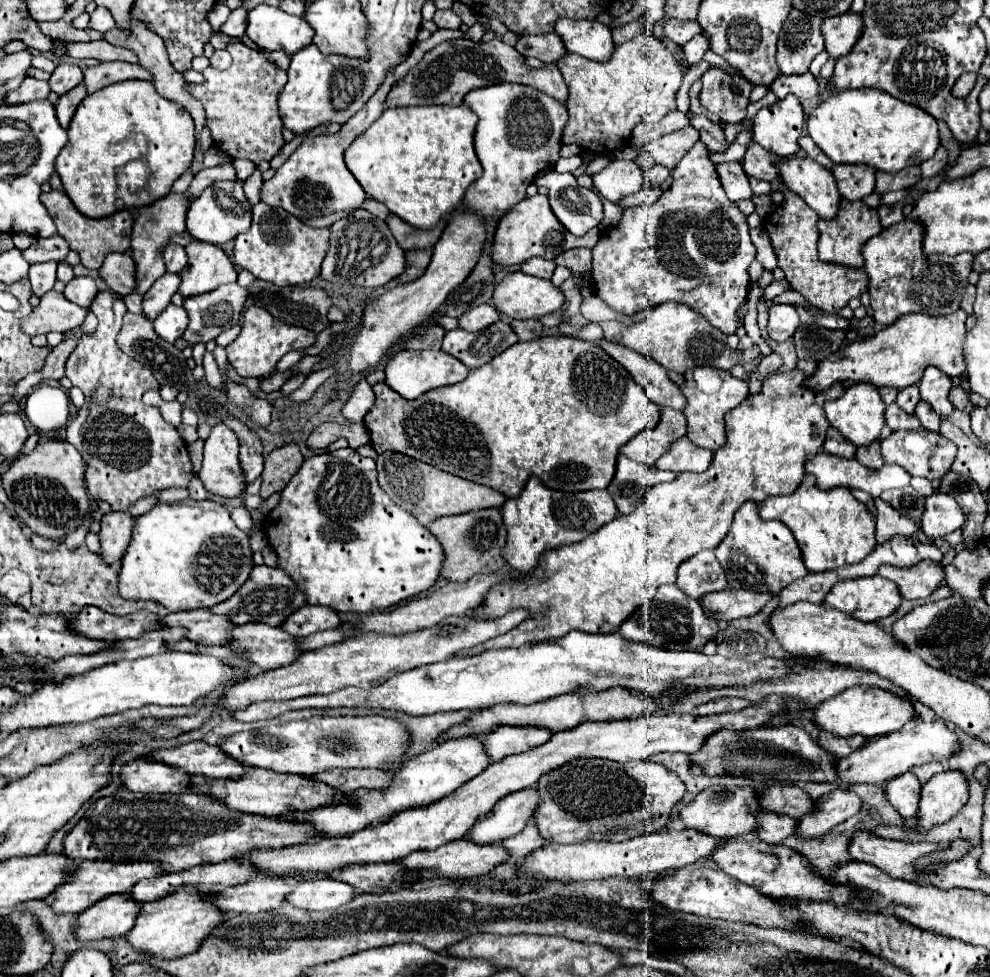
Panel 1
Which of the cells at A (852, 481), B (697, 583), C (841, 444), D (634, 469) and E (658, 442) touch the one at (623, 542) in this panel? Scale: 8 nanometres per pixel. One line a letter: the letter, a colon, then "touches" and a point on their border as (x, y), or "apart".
A: touches (808, 459)
B: touches (687, 560)
C: touches (825, 437)
D: touches (646, 493)
E: apart

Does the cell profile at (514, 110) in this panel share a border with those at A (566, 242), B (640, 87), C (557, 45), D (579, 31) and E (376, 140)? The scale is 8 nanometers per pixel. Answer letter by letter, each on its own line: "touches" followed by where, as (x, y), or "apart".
A: touches (512, 207)
B: touches (566, 123)
C: apart
D: apart
E: touches (474, 150)

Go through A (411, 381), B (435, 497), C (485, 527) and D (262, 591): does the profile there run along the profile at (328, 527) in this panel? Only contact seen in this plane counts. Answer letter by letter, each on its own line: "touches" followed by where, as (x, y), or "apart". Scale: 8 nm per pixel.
A: apart
B: touches (393, 500)
C: touches (441, 545)
D: touches (295, 582)

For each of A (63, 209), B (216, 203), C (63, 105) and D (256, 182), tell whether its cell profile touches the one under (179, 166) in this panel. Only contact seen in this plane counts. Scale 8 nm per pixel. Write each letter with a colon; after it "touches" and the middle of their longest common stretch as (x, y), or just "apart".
A: touches (87, 215)
B: apart
C: touches (75, 109)
D: apart

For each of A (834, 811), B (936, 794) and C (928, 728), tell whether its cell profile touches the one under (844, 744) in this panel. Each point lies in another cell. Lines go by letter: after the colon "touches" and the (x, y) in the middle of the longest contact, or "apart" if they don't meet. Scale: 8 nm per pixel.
A: apart
B: apart
C: touches (853, 752)

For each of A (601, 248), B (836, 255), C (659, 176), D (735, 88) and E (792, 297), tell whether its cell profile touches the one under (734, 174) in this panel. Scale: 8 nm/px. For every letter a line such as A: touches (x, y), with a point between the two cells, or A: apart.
A: touches (722, 185)
B: apart
C: apart
D: apart
E: apart

